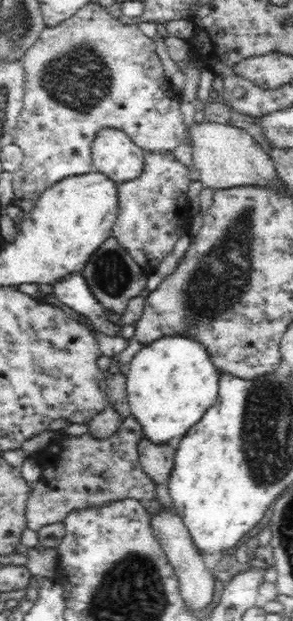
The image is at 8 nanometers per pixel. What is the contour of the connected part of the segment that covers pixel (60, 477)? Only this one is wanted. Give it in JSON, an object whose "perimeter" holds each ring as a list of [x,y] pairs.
{"perimeter":[[[134,415],[127,416],[118,432],[110,437],[98,439],[92,433],[84,435],[63,435],[56,437],[44,450],[38,451],[34,459],[42,468],[41,477],[29,488],[25,505],[26,526],[35,533],[42,527],[51,524],[63,524],[64,518],[72,511],[109,506],[125,499],[136,499],[139,502],[155,500],[155,483],[145,473],[138,452],[138,442],[143,437],[142,425]]]}

